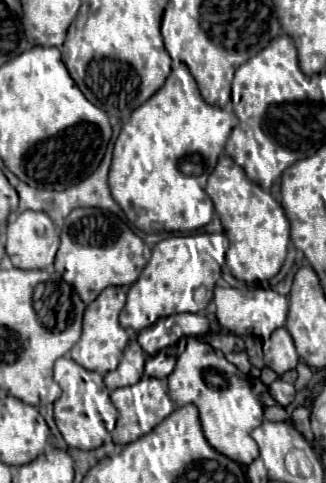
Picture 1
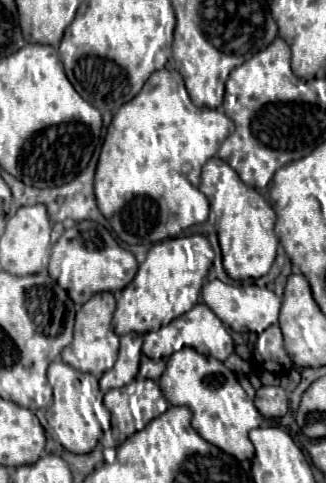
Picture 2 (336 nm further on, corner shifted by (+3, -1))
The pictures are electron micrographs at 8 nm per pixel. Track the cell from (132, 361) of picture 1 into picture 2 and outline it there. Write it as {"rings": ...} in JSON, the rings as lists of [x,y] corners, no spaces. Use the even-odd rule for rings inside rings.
{"rings":[[[125,334],[121,336],[121,348],[119,348],[119,360],[111,370],[107,370],[101,380],[99,388],[101,392],[107,392],[111,388],[121,388],[129,384],[139,370],[139,358],[141,358],[141,344],[143,336],[141,334]]]}

